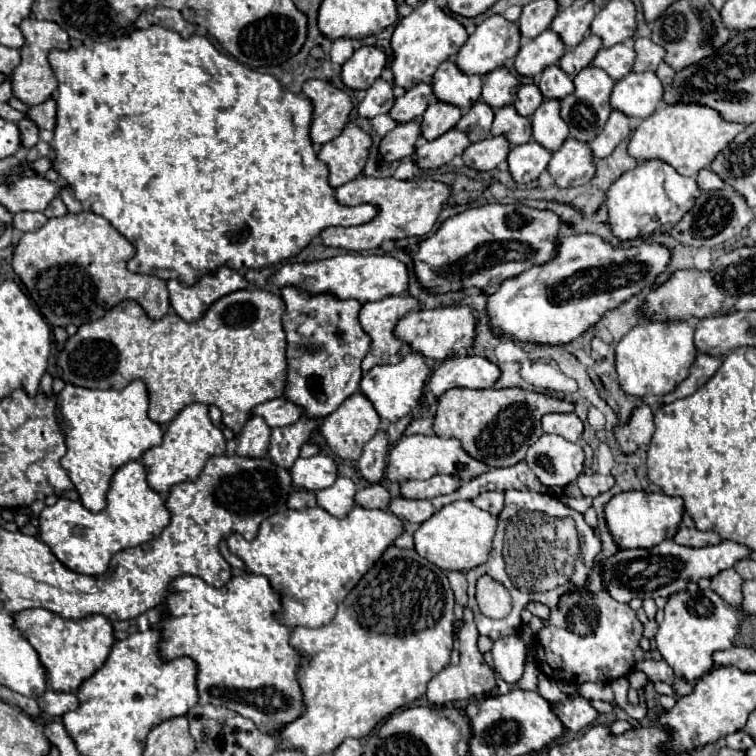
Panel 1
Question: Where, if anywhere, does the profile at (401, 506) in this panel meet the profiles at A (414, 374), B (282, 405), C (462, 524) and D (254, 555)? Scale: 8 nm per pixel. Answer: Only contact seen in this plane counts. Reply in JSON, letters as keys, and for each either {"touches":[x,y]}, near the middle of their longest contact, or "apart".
{"A":"apart","B":"apart","C":{"touches":[427,518]},"D":{"touches":[395,515]}}

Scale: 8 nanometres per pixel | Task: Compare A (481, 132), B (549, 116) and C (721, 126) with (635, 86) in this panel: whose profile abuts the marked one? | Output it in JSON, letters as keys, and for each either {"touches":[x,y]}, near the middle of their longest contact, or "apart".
{"A":"apart","B":"apart","C":{"touches":[652,113]}}

